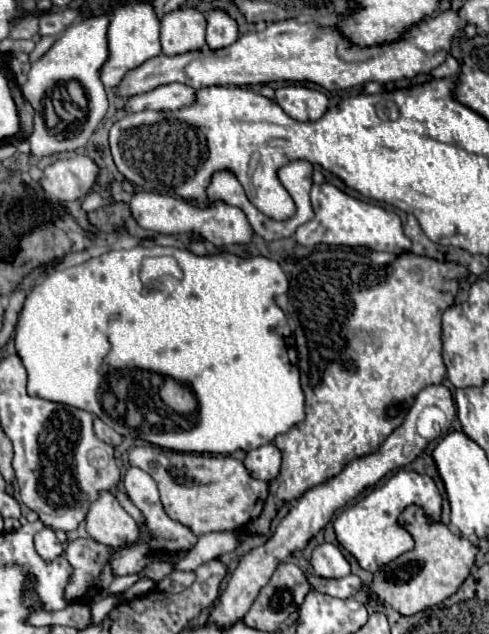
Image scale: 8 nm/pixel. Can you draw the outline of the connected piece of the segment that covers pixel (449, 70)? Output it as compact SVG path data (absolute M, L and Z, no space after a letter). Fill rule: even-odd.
M449 55L443 64L431 71L430 75L434 79L440 79L454 75L459 70L459 62L453 56Z

